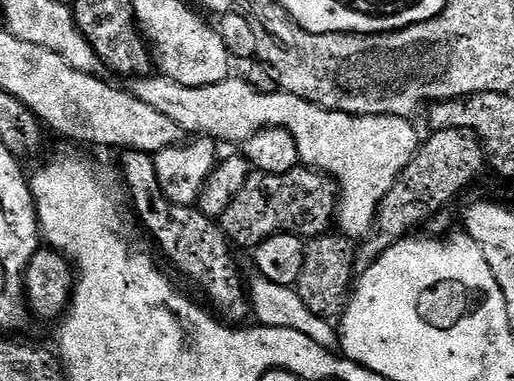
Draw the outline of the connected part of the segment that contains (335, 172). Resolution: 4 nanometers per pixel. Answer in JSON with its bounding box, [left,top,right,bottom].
[130,74,418,242]

